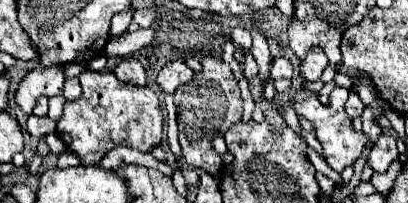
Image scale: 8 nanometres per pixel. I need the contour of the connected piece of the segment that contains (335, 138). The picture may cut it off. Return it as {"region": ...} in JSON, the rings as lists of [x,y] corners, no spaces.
{"region":[[[336,87],[336,89],[330,93],[326,105],[320,103],[318,93],[314,93],[314,91],[304,91],[304,89],[300,89],[300,91],[296,91],[294,97],[292,97],[292,107],[294,107],[294,111],[296,111],[300,117],[304,117],[304,119],[308,119],[308,121],[312,123],[314,135],[316,135],[316,139],[318,139],[320,145],[322,145],[324,159],[326,159],[328,167],[334,169],[336,173],[340,173],[340,171],[344,171],[346,167],[354,165],[354,163],[358,161],[358,157],[362,155],[362,151],[364,151],[366,145],[374,145],[374,141],[370,141],[364,133],[358,133],[358,131],[354,129],[352,119],[350,119],[350,117],[346,115],[346,111],[344,111],[346,99],[348,99],[348,91],[342,89],[342,87]]]}

